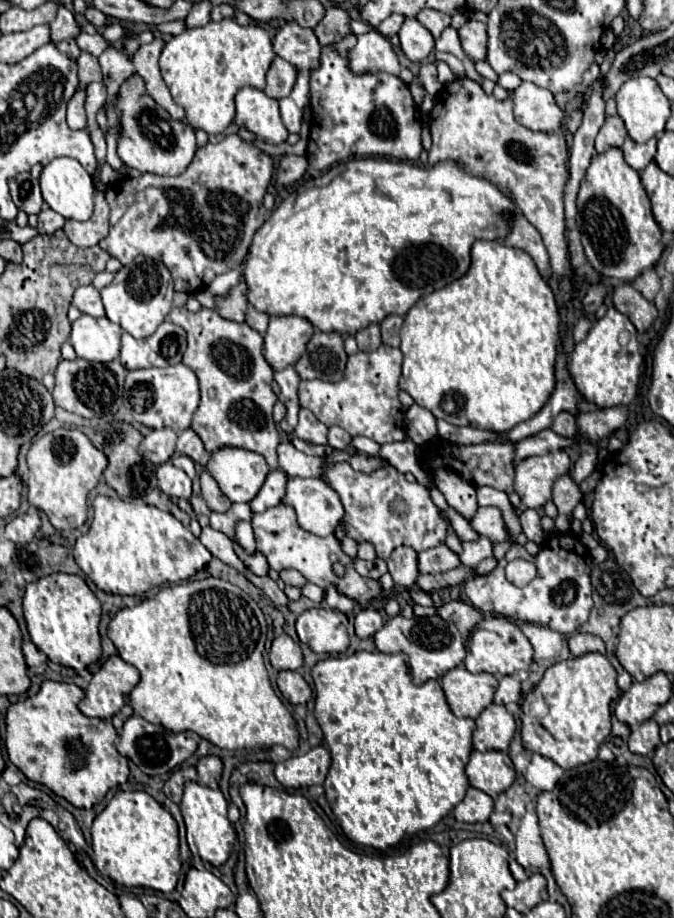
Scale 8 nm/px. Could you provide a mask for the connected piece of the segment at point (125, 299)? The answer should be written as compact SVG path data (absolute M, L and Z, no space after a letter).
M136 257L130 265L124 265L114 275L114 281L106 285L100 295L106 309L106 317L112 323L120 325L124 331L128 331L132 337L144 339L152 335L164 321L164 317L170 313L174 283L170 271L162 261L154 261L150 257Z

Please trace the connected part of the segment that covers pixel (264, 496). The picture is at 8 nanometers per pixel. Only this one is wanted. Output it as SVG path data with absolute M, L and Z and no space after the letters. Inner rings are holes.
M278 469L270 471L258 495L250 501L252 513L262 513L270 507L276 507L284 495L284 487L286 487L286 475L282 475L282 471Z

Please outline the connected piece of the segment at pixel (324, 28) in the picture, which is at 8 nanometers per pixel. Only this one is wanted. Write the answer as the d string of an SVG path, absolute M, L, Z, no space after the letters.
M328 7L324 17L320 19L320 23L314 27L314 33L316 33L320 45L334 43L334 41L342 39L342 35L348 35L350 33L348 21L350 21L348 13L344 13L340 7Z

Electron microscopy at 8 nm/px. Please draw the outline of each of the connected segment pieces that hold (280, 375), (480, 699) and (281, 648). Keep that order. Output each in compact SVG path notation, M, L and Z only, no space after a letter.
M286 367L282 371L276 371L274 373L274 381L280 385L280 395L278 395L278 401L286 406L286 417L280 421L280 427L286 431L286 433L292 433L292 429L296 427L298 423L298 386L300 385L300 377L296 373L294 367Z
M462 665L450 669L442 677L442 689L454 715L476 719L484 707L492 703L496 691L496 677L490 673L470 673Z
M280 635L272 641L270 663L276 671L298 671L302 667L300 645L290 635Z

